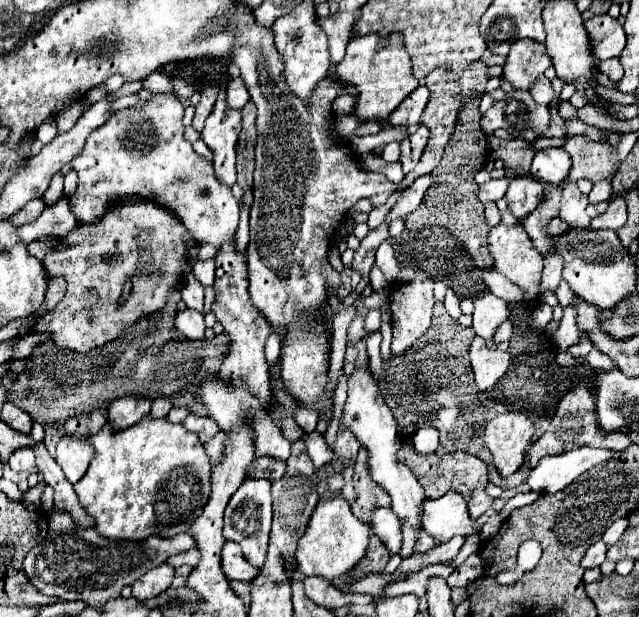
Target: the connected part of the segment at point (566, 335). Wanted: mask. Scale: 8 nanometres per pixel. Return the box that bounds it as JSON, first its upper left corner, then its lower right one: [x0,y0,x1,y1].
[552,306,588,352]

